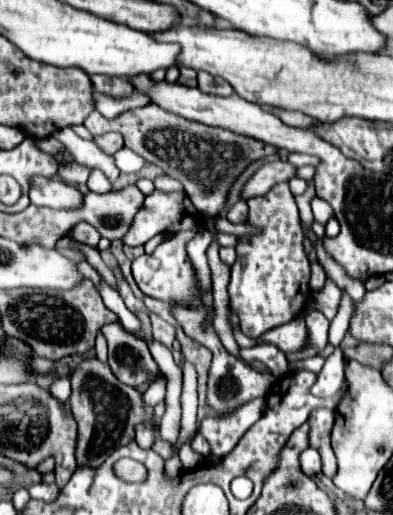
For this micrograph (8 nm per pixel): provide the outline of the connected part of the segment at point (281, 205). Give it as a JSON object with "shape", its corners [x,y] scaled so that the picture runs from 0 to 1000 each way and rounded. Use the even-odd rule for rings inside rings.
{"shape":[[[728,353],[702,357],[682,377],[651,381],[631,388],[636,400],[636,423],[631,431],[667,443],[667,454],[656,458],[621,458],[611,474],[601,478],[606,501],[601,513],[590,517],[590,536],[585,536],[585,602],[606,614],[611,637],[626,652],[636,656],[662,656],[672,645],[687,637],[702,637],[712,629],[728,629],[748,621],[753,614],[753,575],[768,559],[784,555],[789,548],[789,520],[784,520],[784,501],[774,493],[774,450],[763,443],[763,419],[758,419],[758,400],[748,392],[748,381],[733,365]]]}

